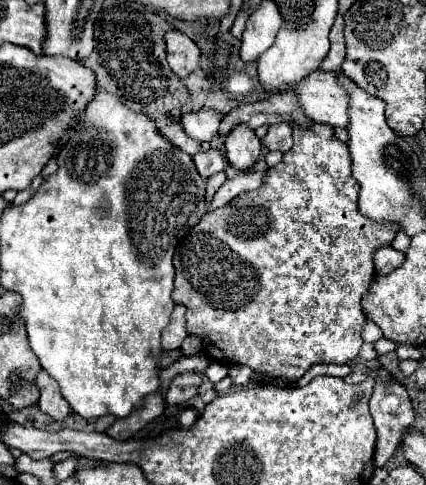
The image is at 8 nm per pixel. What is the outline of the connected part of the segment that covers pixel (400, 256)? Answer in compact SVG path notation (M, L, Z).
M384 245L374 251L374 269L380 275L394 271L396 267L400 267L400 263L404 263L404 253L392 249L390 245Z

